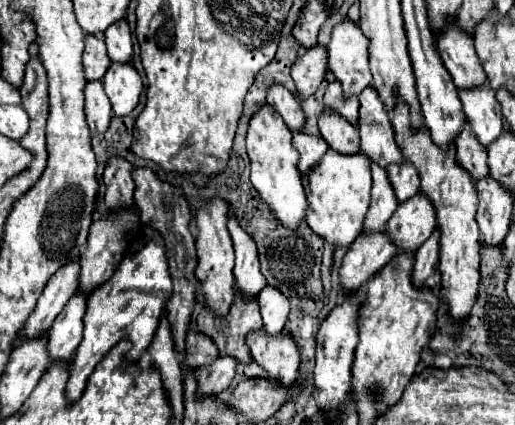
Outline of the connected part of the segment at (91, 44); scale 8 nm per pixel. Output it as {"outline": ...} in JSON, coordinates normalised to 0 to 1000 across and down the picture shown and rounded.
{"outline":[[[167,87],[163,115],[163,167],[171,191],[198,191],[202,172],[214,158],[214,139],[206,134],[206,106],[194,87]]]}

